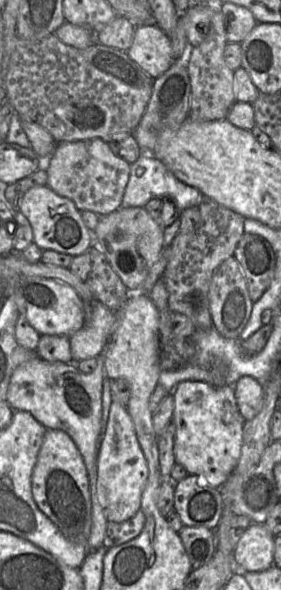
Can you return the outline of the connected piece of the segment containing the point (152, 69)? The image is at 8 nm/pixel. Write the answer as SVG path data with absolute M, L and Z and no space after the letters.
M156 23L136 26L132 44L126 52L153 79L163 75L175 62L170 37Z

